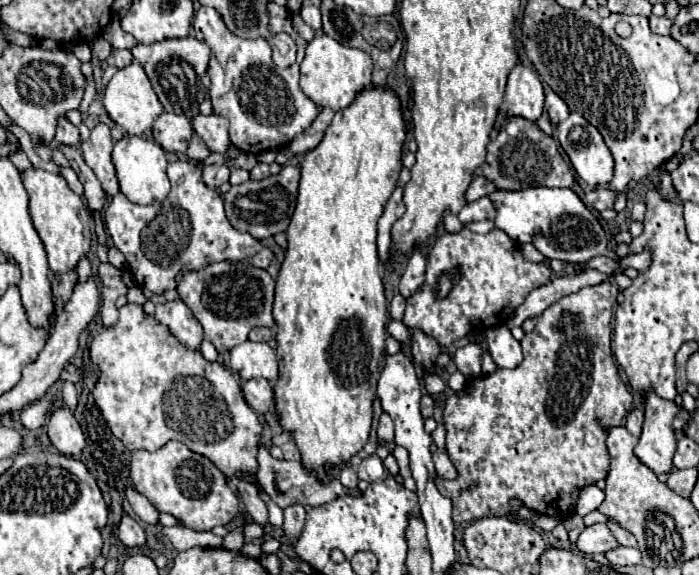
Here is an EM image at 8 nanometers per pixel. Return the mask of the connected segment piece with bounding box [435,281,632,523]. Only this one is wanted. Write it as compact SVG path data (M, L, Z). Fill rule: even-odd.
M604 281L600 285L594 285L594 287L584 287L580 289L578 293L572 293L572 295L566 295L562 297L560 301L556 301L554 305L550 305L544 313L540 313L536 317L536 327L532 333L526 333L524 339L522 339L522 351L524 351L524 361L514 367L514 369L498 368L496 373L492 375L482 375L478 379L472 379L470 385L468 385L468 391L462 391L462 393L454 393L452 397L446 399L446 405L444 405L444 425L446 425L446 447L448 447L448 455L452 459L452 463L456 465L458 469L458 479L443 479L436 474L436 487L438 491L448 497L452 501L452 519L454 523L470 523L472 519L480 519L484 515L508 515L510 513L510 505L508 501L512 497L518 497L522 499L524 507L536 511L536 513L542 513L542 515L558 515L562 519L570 517L574 513L574 507L576 507L576 499L580 495L580 491L586 487L586 485L592 485L596 483L598 479L604 479L604 475L608 475L608 451L604 447L604 427L614 427L614 425L620 425L622 419L628 415L630 407L632 407L632 393L628 391L626 383L620 379L620 373L618 373L618 367L614 363L614 357L612 357L612 351L610 351L610 337L612 337L612 305L616 303L616 295L618 295L618 285L612 283L612 281ZM568 311L570 315L576 317L576 325L568 331L568 329L558 329L558 323L560 323L560 315Z

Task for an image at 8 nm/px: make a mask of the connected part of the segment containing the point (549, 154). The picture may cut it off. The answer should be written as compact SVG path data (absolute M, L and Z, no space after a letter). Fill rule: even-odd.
M508 117L506 125L500 129L498 137L488 143L486 161L476 169L476 175L492 179L498 189L520 191L532 185L538 187L574 187L574 175L564 157L558 151L556 141L540 131L532 121L520 117Z

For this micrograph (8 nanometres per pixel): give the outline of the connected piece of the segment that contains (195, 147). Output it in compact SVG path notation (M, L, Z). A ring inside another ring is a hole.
M192 133L192 139L190 139L188 149L186 149L186 155L188 155L190 159L194 159L194 161L204 161L204 159L210 155L210 151L208 151L208 147L204 145L204 141L202 141L196 133Z

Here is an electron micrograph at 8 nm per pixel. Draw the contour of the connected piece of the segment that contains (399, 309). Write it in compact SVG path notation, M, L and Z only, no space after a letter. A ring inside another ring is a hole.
M394 295L394 299L390 301L390 309L388 309L392 319L396 319L396 321L402 319L402 315L404 315L404 303L406 303L406 299L402 295Z

